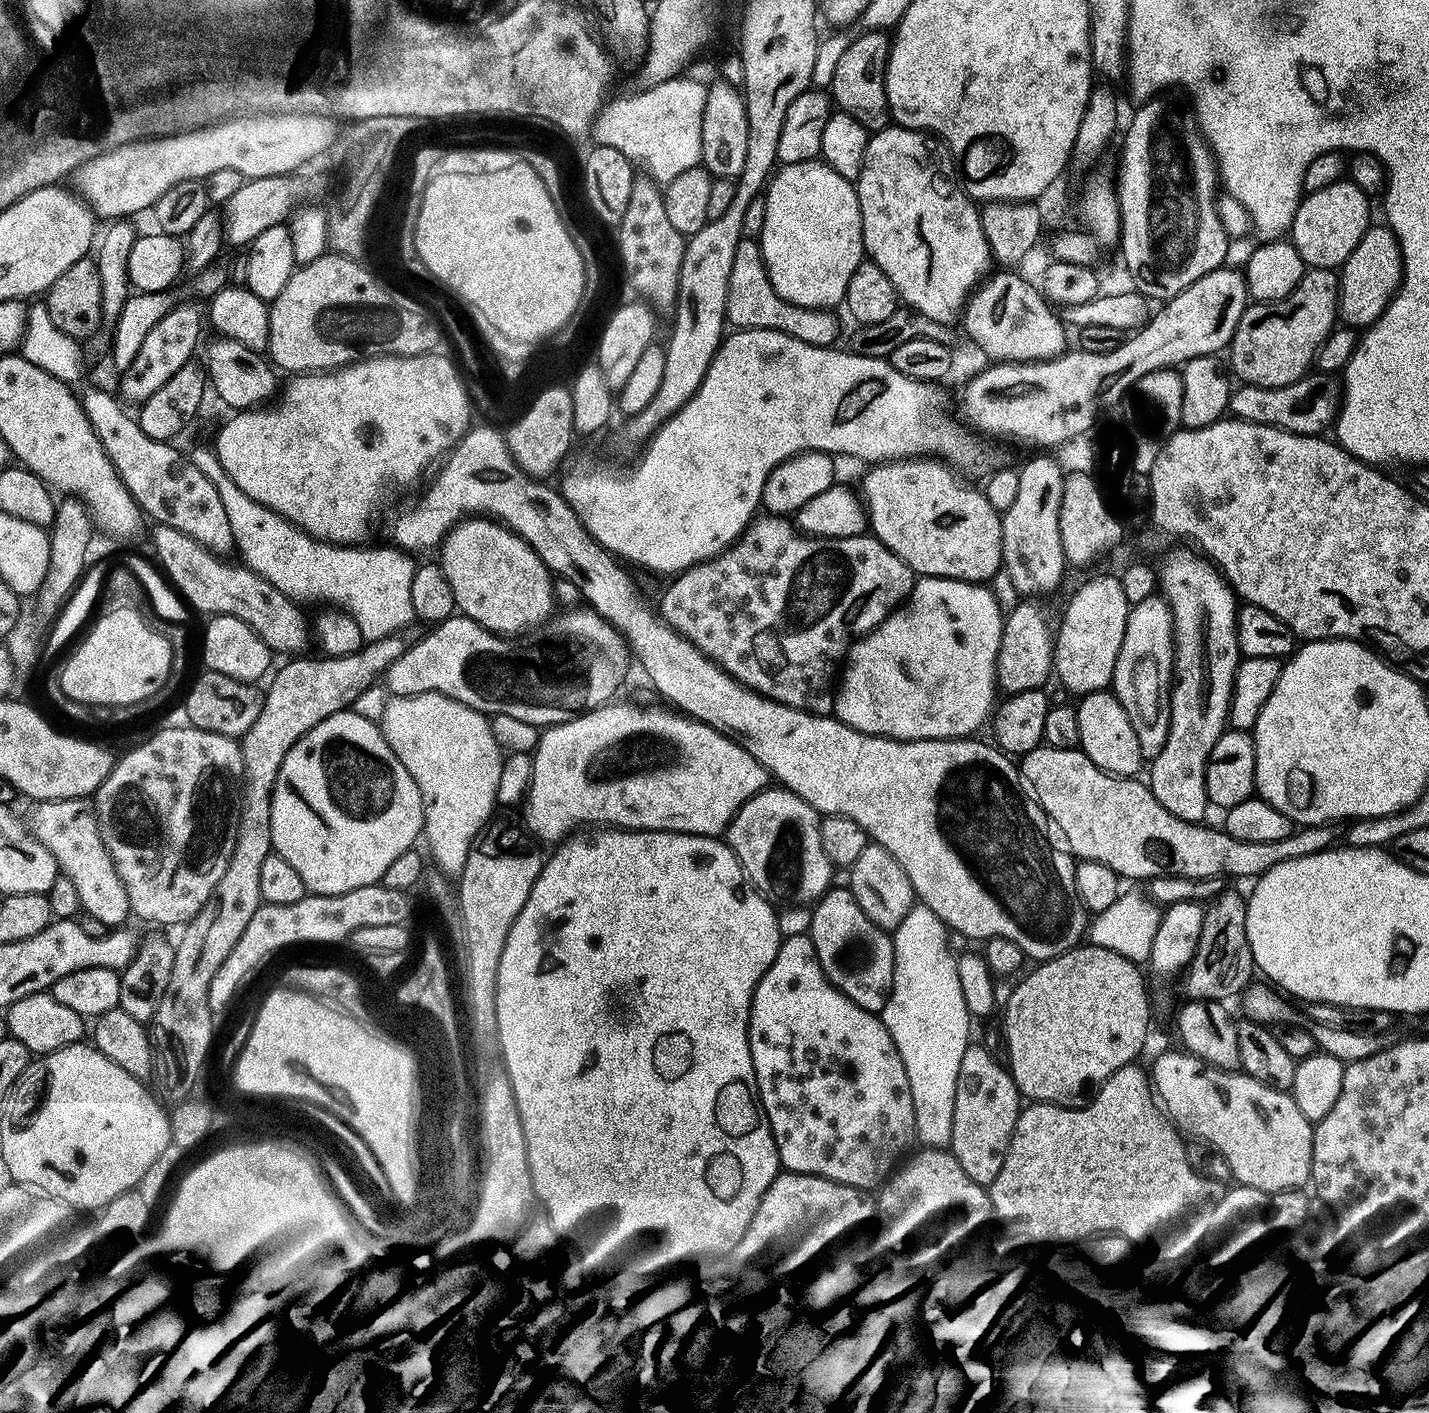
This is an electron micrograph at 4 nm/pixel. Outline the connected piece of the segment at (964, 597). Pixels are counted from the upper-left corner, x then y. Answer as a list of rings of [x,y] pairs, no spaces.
[[[925,576],[917,579],[912,586],[912,592],[907,600],[889,614],[879,626],[861,640],[852,645],[848,651],[846,663],[842,668],[842,679],[835,689],[836,702],[834,705],[835,719],[843,724],[850,725],[857,732],[868,732],[872,736],[890,736],[897,740],[955,740],[968,738],[980,727],[987,725],[994,715],[997,707],[998,685],[996,682],[996,663],[1002,646],[1002,634],[1004,633],[1005,609],[1001,608],[996,600],[996,593],[987,583],[971,584],[965,580],[951,580],[950,578],[938,578],[937,576]]]

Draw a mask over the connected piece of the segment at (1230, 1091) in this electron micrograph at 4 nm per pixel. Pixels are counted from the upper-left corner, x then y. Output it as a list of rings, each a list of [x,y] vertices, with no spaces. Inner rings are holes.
[[[1177,1050],[1177,1052],[1162,1053],[1161,1056],[1153,1062],[1152,1068],[1150,1067],[1150,1080],[1154,1085],[1155,1095],[1158,1097],[1159,1103],[1162,1105],[1163,1111],[1166,1113],[1168,1119],[1175,1123],[1181,1133],[1189,1134],[1188,1132],[1196,1131],[1206,1143],[1213,1144],[1213,1146],[1224,1155],[1224,1160],[1228,1163],[1229,1170],[1236,1175],[1236,1178],[1234,1178],[1236,1184],[1254,1186],[1254,1190],[1262,1190],[1265,1194],[1281,1192],[1287,1188],[1303,1189],[1305,1187],[1304,1183],[1307,1185],[1312,1178],[1312,1134],[1314,1124],[1313,1121],[1304,1117],[1302,1110],[1298,1110],[1298,1106],[1294,1102],[1292,1095],[1288,1092],[1279,1092],[1273,1088],[1267,1088],[1265,1084],[1244,1075],[1243,1071],[1240,1070],[1223,1072],[1217,1068],[1204,1066],[1199,1069],[1201,1072],[1196,1072],[1196,1068],[1198,1069],[1196,1057],[1187,1055],[1180,1050]]]

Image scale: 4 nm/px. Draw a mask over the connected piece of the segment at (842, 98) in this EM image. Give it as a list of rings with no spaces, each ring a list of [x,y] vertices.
[[[861,31],[846,46],[846,54],[838,58],[838,66],[834,66],[834,78],[830,85],[830,96],[835,107],[841,112],[850,114],[869,133],[880,132],[890,124],[888,95],[886,94],[886,70],[888,69],[888,49],[890,36],[887,31]]]

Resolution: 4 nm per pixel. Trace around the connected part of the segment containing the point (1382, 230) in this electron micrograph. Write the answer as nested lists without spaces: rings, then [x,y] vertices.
[[[1386,226],[1369,227],[1368,233],[1354,246],[1354,254],[1338,269],[1340,293],[1338,294],[1338,320],[1341,325],[1357,330],[1367,330],[1386,310],[1396,296],[1404,278],[1404,263],[1400,257],[1400,244]]]

